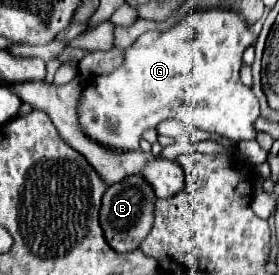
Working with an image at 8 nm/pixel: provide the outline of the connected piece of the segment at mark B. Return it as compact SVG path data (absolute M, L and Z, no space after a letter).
M128 176L126 180L110 186L102 196L102 208L100 208L100 226L104 230L104 238L116 252L132 252L138 248L138 244L146 238L146 234L152 228L154 222L154 190L150 184L140 176Z

